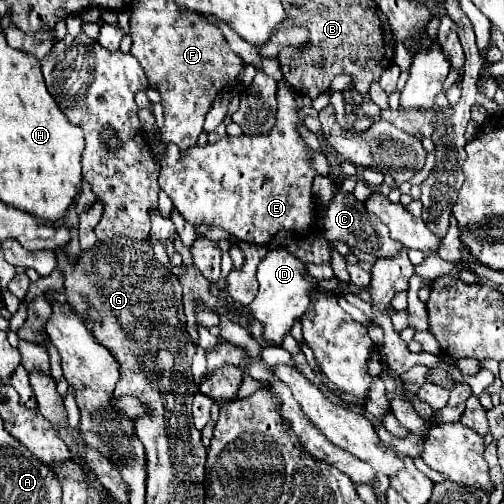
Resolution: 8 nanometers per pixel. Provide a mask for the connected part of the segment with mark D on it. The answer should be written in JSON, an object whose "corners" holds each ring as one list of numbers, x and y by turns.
{"corners":[[276,246,268,250,264,260,258,264,258,282,260,290,248,306,248,314,262,322,264,326,264,338,272,344,282,344,282,336,290,332,292,322,300,318,308,304,310,304,310,292,314,290,314,284,306,278,306,262,302,262,296,254,288,252,286,246]]}

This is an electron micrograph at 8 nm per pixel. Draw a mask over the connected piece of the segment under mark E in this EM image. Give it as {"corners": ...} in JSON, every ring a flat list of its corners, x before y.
{"corners":[[284,80,278,82,278,100,280,100,280,104,278,104,278,112,276,112,276,124,274,124,274,128,272,128,268,134,260,134,260,136,246,136,246,134,242,134,242,136,226,136,226,138,222,138,222,140,214,142,214,144,206,144,206,146,198,146,198,144,196,144,196,146,186,148,186,150,180,150,180,148,174,146,172,142,166,144,166,152,164,152,164,156,160,158,160,178,158,178,158,184,160,184,160,188,172,198,176,210,178,210,188,222,192,222,194,226,220,226,220,228,228,230,230,234,234,234,238,240,244,240,244,242,250,242,250,244,270,244,272,236,274,236,278,230,292,230,292,232,298,232,298,234,308,234,308,232,310,232,312,222,316,222,316,212,314,212,314,206,312,206,312,190,310,190,316,172,310,168,310,158,308,158,308,154,306,154,306,144,304,144,304,140,300,138,300,134,296,132,296,126,298,126,302,120,300,120,298,114,296,114,294,94,296,94,296,92,294,92,294,88,292,88,288,82,284,82]]}

